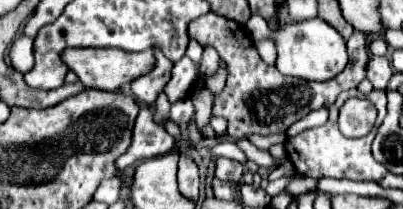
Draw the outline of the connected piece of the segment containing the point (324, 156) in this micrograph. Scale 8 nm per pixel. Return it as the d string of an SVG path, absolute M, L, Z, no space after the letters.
M356 88L354 90L348 90L344 94L340 94L340 98L336 100L336 104L330 106L330 116L328 116L328 122L318 126L318 128L310 128L310 130L304 130L302 134L294 136L294 138L288 138L286 140L286 150L288 150L288 158L294 162L298 174L302 176L314 176L314 178L322 178L322 176L332 176L332 178L350 178L350 180L372 180L372 182L378 182L384 178L386 174L386 168L374 160L372 156L372 150L370 150L370 144L376 136L376 128L380 126L380 122L384 120L386 116L386 92L384 90L372 90L366 98L378 106L378 120L376 120L376 126L374 130L368 134L368 136L362 136L362 138L346 138L338 132L338 110L340 106L352 98L352 96L362 96Z

